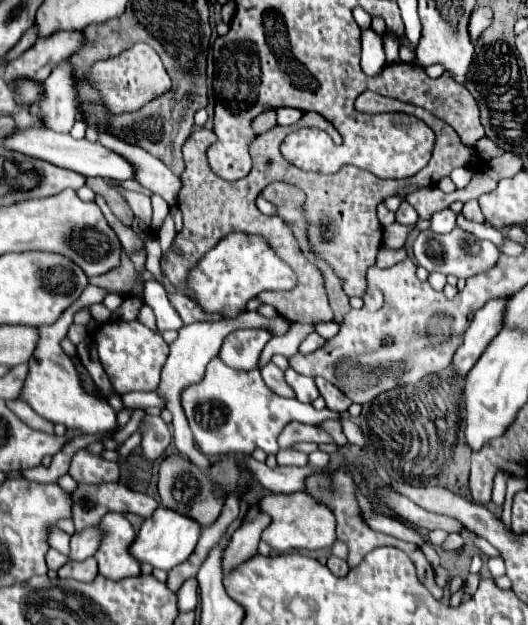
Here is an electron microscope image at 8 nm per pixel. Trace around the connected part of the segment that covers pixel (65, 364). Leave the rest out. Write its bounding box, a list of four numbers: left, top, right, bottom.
[18,286,116,434]

